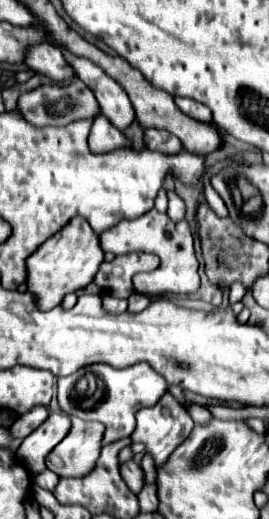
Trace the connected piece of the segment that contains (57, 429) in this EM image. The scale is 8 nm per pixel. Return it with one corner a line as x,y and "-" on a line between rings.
50,413
48,419
22,441
22,445
16,451
16,457
20,459
20,463
24,463
28,471
40,473
46,469
44,457
68,435
68,431
70,431
68,415

